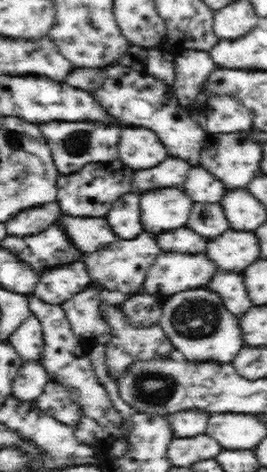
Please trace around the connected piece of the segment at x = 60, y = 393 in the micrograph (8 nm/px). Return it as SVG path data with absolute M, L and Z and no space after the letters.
M54 379L48 382L44 393L36 400L40 410L70 427L78 426L84 418L84 408L79 402L80 397L70 391L68 385Z

